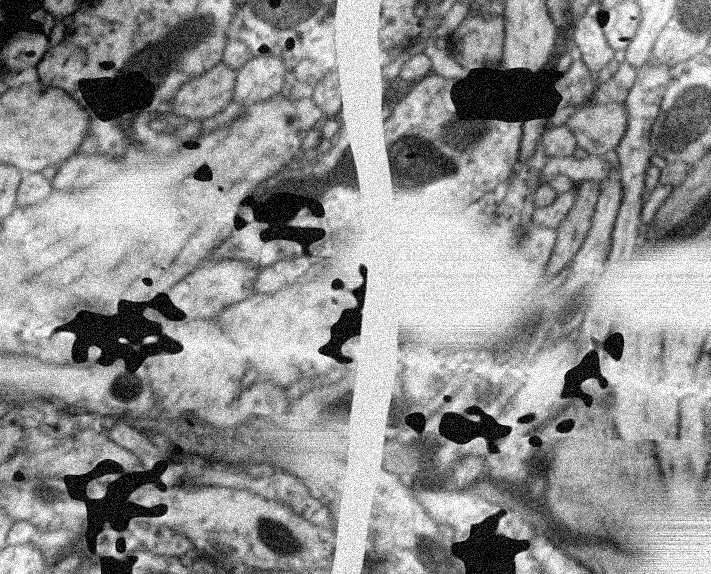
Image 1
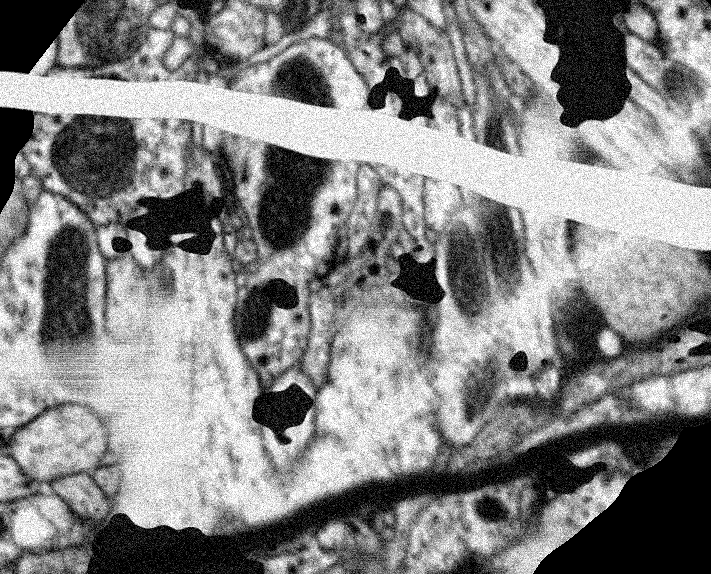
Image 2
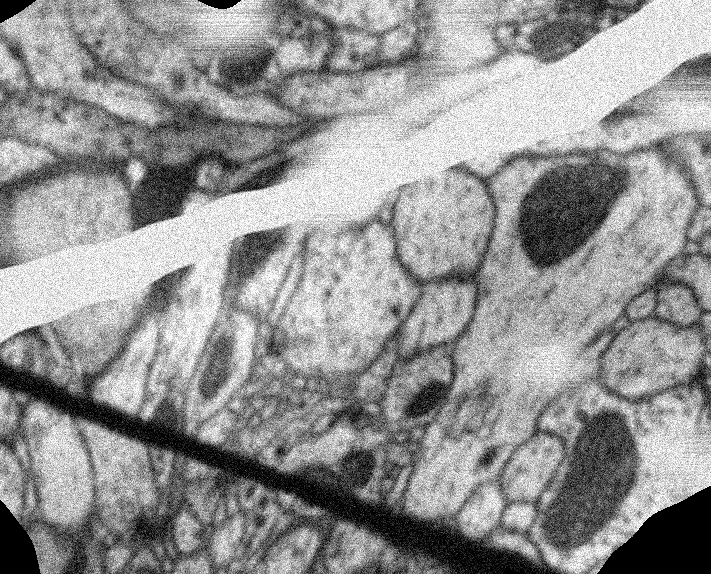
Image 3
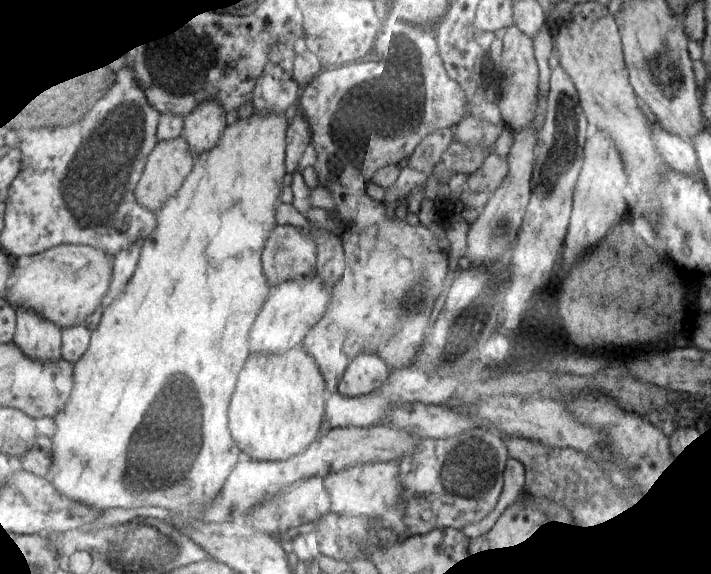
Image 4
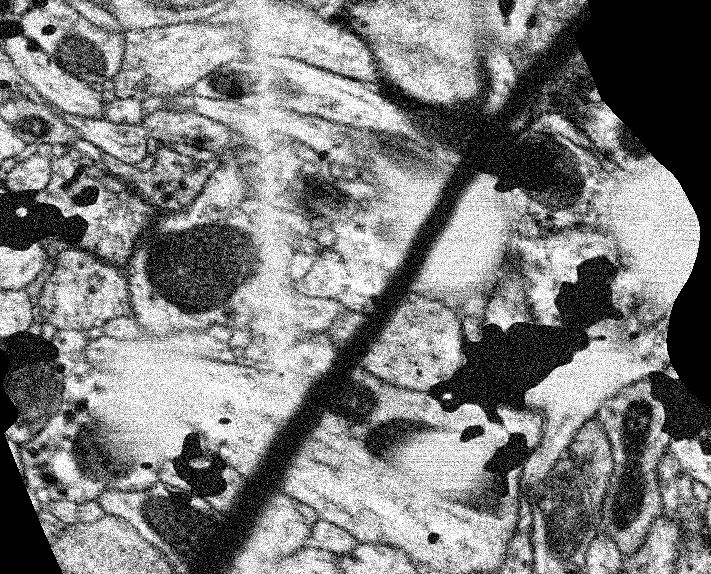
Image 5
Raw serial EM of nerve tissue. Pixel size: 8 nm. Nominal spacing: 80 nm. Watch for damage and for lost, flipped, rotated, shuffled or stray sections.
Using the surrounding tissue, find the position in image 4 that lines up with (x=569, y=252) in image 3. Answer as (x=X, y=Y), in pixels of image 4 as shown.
(x=155, y=405)

